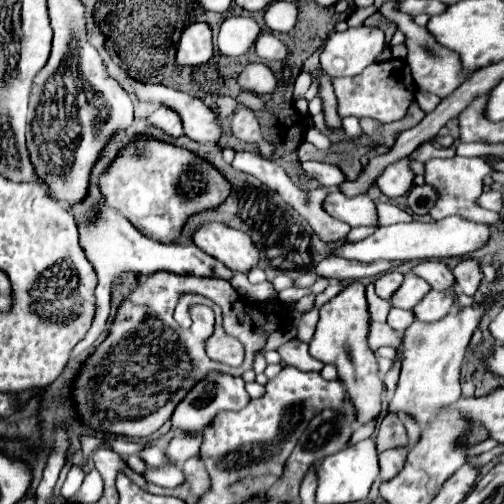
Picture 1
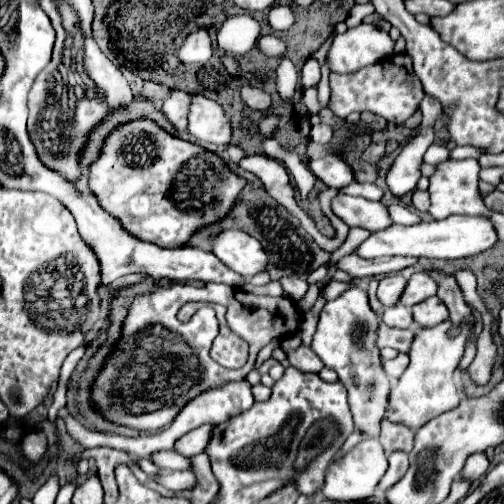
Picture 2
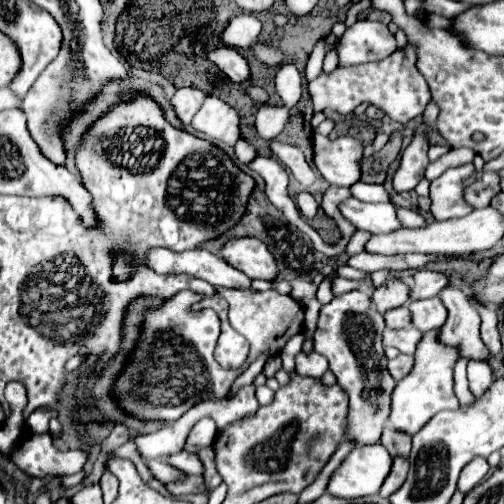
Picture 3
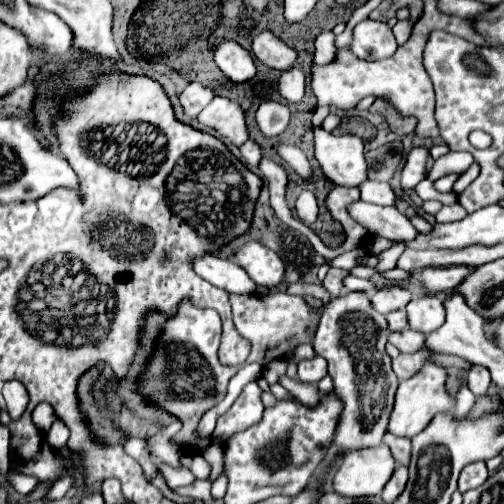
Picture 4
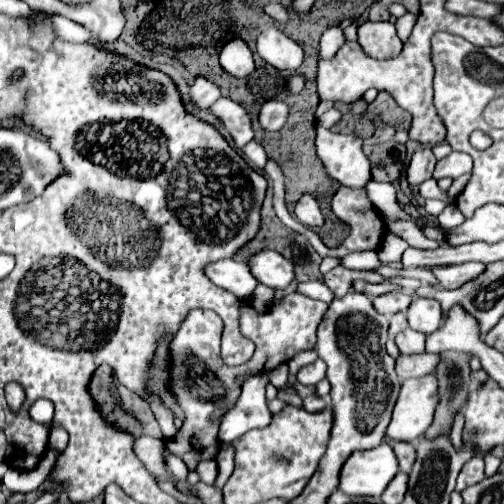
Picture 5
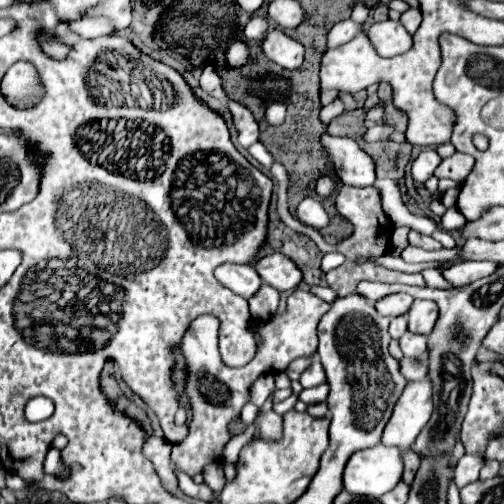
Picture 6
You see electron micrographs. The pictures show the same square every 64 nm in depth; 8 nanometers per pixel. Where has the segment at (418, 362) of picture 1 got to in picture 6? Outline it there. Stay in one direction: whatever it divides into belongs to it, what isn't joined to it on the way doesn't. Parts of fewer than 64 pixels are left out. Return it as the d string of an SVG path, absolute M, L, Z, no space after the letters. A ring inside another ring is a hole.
M428 378L422 382L408 382L394 406L390 422L384 428L382 442L388 446L410 448L428 424L432 410L432 382Z

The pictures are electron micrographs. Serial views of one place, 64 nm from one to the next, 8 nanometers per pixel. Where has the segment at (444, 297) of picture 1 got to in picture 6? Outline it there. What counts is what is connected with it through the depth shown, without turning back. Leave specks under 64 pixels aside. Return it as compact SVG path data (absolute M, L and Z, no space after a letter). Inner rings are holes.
M414 300L408 310L408 330L428 336L438 320L438 304L432 300Z

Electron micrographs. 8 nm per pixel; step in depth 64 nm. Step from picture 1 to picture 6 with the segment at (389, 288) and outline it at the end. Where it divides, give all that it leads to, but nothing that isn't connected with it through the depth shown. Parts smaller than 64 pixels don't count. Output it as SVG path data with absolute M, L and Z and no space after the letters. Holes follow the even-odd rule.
M390 294L390 296L384 296L376 302L376 310L382 314L382 316L388 316L388 318L394 318L394 316L400 316L400 314L406 314L412 306L412 296L410 294Z

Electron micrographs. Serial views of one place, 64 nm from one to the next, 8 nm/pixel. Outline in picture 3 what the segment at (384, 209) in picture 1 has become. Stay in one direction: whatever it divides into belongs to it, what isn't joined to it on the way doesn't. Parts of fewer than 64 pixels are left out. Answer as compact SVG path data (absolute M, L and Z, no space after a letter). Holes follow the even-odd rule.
M396 208L396 214L398 214L398 220L402 222L402 226L406 226L406 228L422 228L426 224L426 220L414 210Z

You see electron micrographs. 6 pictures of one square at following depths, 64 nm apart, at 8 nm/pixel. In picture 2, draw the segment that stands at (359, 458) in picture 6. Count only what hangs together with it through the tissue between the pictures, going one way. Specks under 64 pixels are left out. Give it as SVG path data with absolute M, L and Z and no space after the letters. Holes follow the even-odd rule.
M366 438L358 446L354 446L350 452L334 458L328 466L324 486L322 486L322 496L328 500L338 500L338 502L352 502L352 500L364 500L372 496L376 484L386 472L386 454L378 442L378 438Z

